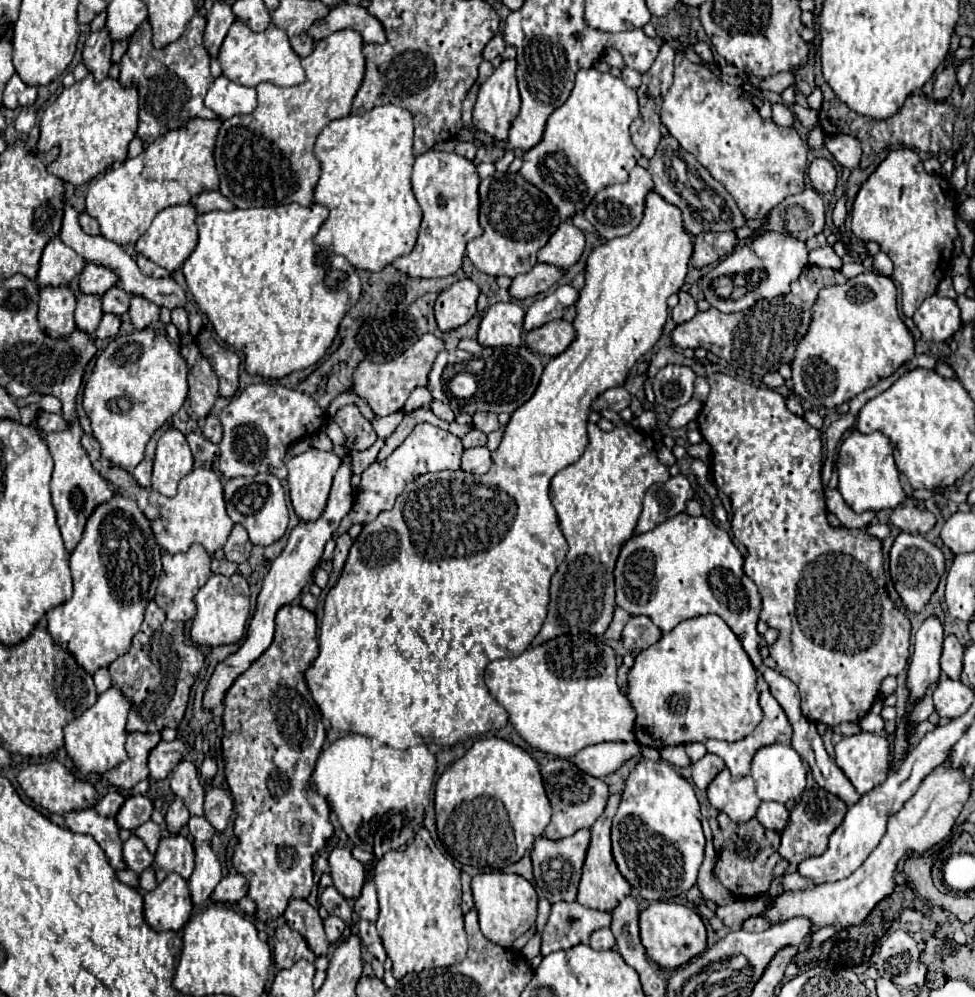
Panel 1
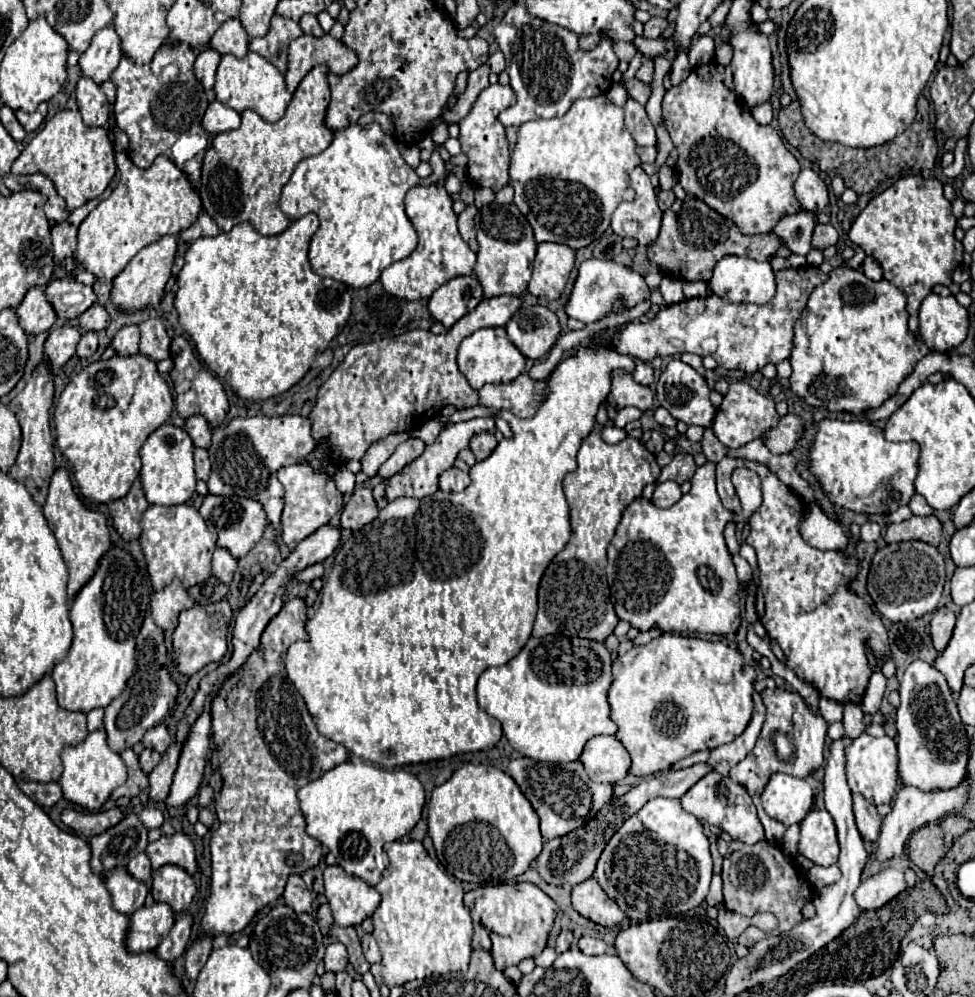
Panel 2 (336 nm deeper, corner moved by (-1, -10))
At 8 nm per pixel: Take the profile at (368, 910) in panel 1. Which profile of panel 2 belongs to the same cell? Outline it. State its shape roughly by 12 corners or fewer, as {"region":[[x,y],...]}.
{"region":[[372,934],[362,936],[362,950],[370,964],[380,962],[380,950]]}

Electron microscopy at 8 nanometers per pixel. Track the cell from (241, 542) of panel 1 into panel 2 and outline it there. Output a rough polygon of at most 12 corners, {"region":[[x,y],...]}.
{"region":[[216,548],[212,574],[224,584],[232,582],[236,558]]}

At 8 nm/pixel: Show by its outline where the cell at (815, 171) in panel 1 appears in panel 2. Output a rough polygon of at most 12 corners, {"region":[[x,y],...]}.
{"region":[[812,168],[794,184],[804,210],[820,212],[828,204],[828,188]]}

